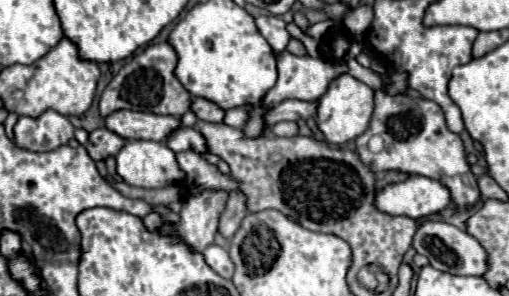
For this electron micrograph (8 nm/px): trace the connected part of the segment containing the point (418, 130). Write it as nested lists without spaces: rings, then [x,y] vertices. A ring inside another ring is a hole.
[[[358,41],[352,45],[350,59],[346,61],[348,73],[354,75],[356,79],[360,79],[362,83],[366,83],[368,87],[372,87],[376,93],[370,125],[360,137],[356,137],[356,153],[360,155],[362,163],[366,163],[366,167],[370,167],[370,171],[374,175],[380,175],[386,171],[398,171],[398,173],[406,173],[406,175],[424,175],[424,177],[436,179],[448,187],[452,207],[456,207],[460,211],[470,209],[472,203],[476,203],[480,199],[478,183],[466,161],[464,143],[462,143],[460,135],[456,135],[448,129],[444,113],[438,107],[438,103],[422,99],[422,97],[414,97],[414,95],[386,93],[382,87],[380,75],[362,67],[356,61],[360,51],[362,51],[362,43]],[[374,135],[380,135],[384,139],[384,149],[380,153],[372,153],[368,149],[368,141]]]

